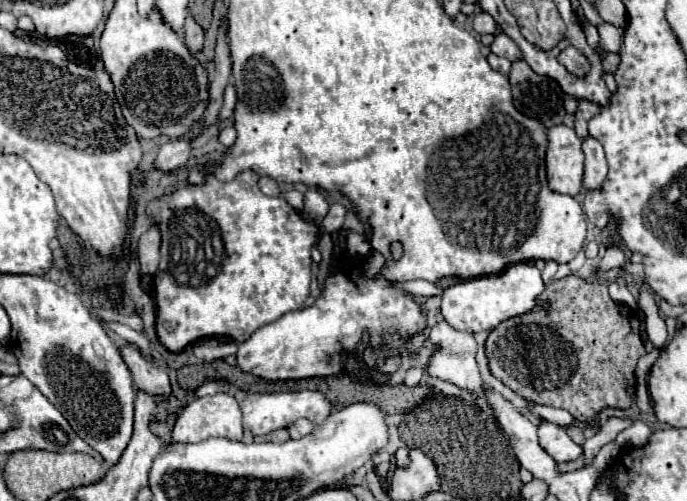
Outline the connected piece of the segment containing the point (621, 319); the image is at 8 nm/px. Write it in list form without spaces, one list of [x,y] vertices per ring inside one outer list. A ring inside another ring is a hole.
[[[566,276],[566,278],[560,278],[560,280],[554,280],[546,286],[548,290],[542,294],[544,300],[550,302],[550,308],[548,310],[542,310],[542,308],[536,308],[524,316],[516,316],[516,318],[510,318],[506,322],[502,322],[500,326],[496,326],[488,340],[486,340],[486,356],[488,356],[488,362],[490,362],[490,372],[502,382],[506,384],[510,390],[514,390],[518,396],[534,402],[534,404],[546,404],[546,406],[552,406],[552,408],[564,408],[568,410],[576,420],[582,420],[586,424],[594,424],[598,414],[604,410],[604,408],[620,408],[620,410],[628,410],[632,406],[632,396],[636,392],[636,374],[634,374],[634,368],[636,368],[636,362],[640,356],[646,354],[646,348],[642,344],[642,338],[640,338],[640,322],[636,320],[636,316],[632,316],[632,310],[622,306],[622,304],[616,304],[610,296],[608,296],[608,290],[604,284],[600,282],[588,282],[580,276]]]

